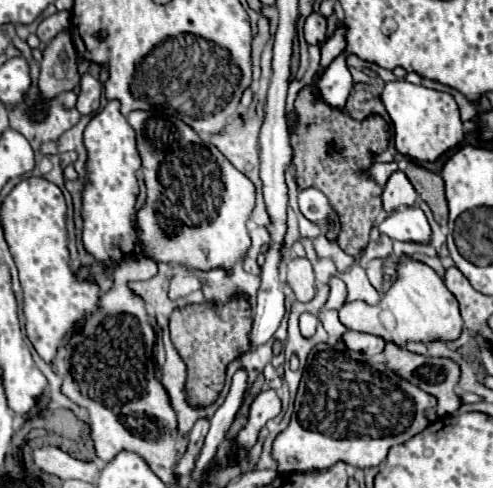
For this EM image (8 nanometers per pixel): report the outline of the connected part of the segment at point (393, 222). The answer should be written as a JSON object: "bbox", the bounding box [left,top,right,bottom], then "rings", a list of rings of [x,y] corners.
{"bbox":[377,208,431,242],"rings":[[[399,208],[383,216],[377,224],[377,230],[393,240],[405,242],[429,242],[431,228],[421,208]]]}

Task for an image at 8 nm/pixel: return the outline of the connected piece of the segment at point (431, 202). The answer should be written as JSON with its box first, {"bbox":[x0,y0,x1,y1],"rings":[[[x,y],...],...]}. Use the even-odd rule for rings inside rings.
{"bbox":[405,162,447,226],"rings":[[[409,162],[405,168],[407,178],[411,180],[417,194],[427,202],[439,226],[447,226],[447,200],[445,200],[445,184],[443,178],[415,162]]]}

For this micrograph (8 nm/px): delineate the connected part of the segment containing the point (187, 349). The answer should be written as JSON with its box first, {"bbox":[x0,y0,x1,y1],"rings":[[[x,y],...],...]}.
{"bbox":[169,296,253,408],"rings":[[[235,296],[221,308],[213,308],[209,302],[203,302],[185,304],[173,310],[169,318],[169,334],[179,356],[187,364],[187,400],[191,400],[191,404],[205,408],[217,400],[225,384],[229,362],[251,350],[251,324],[253,312],[249,308],[247,296]]]}

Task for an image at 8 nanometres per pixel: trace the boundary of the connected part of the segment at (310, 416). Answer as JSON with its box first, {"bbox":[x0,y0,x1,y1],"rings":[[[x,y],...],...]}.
{"bbox":[271,342,437,472],"rings":[[[343,342],[335,346],[319,344],[311,350],[305,366],[305,374],[299,384],[299,392],[295,398],[295,410],[291,416],[289,426],[275,438],[271,456],[277,462],[279,472],[311,472],[331,468],[335,462],[345,462],[355,468],[369,468],[379,466],[389,448],[395,444],[403,444],[421,430],[429,426],[427,408],[437,406],[437,400],[425,394],[421,388],[413,386],[411,382],[393,374],[387,366],[383,356],[365,358],[363,354],[349,352]]]}

